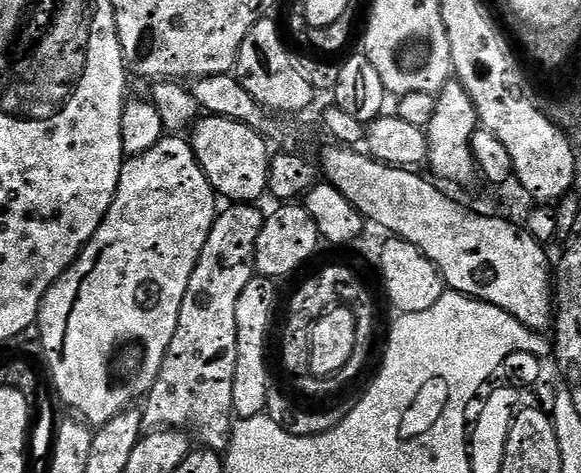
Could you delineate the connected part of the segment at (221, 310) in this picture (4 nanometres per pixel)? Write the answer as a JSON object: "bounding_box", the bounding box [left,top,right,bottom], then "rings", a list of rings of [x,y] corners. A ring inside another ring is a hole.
{"bounding_box":[141,203,264,451],"rings":[[[230,203],[212,223],[208,243],[204,243],[196,271],[188,279],[188,291],[184,291],[176,335],[168,343],[160,375],[141,406],[143,430],[189,431],[196,441],[198,436],[199,446],[215,451],[224,451],[230,445],[230,431],[236,424],[232,403],[238,354],[236,303],[240,291],[256,276],[256,239],[264,220],[258,208],[254,203]]]}

